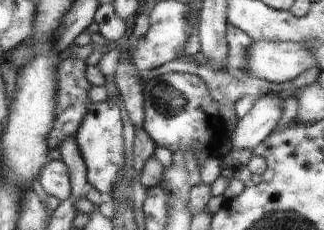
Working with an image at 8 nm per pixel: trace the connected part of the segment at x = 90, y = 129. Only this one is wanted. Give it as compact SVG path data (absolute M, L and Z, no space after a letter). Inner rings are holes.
M114 98L105 103L89 105L89 111L76 132L75 141L79 145L85 163L87 181L101 194L113 193L119 183L119 167L123 163L123 127L121 127L119 107L115 105Z

